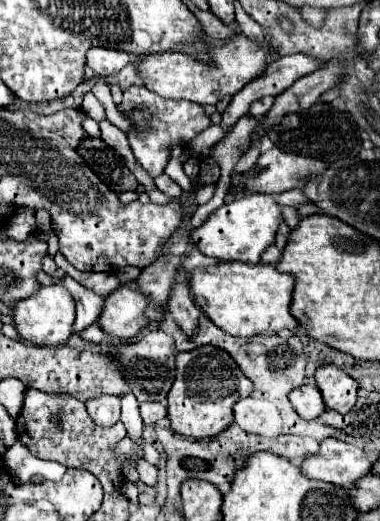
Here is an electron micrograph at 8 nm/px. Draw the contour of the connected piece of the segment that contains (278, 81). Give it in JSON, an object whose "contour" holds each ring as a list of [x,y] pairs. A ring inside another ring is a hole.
{"contour":[[[303,53],[279,57],[277,61],[269,63],[269,69],[265,69],[265,73],[261,77],[253,79],[237,95],[233,95],[233,101],[225,109],[219,125],[223,127],[225,133],[229,133],[235,127],[235,123],[243,115],[249,113],[249,105],[253,101],[259,101],[265,95],[283,93],[297,79],[317,71],[319,67],[321,67],[321,61],[317,61],[317,59],[309,57],[309,55],[303,55]]]}

